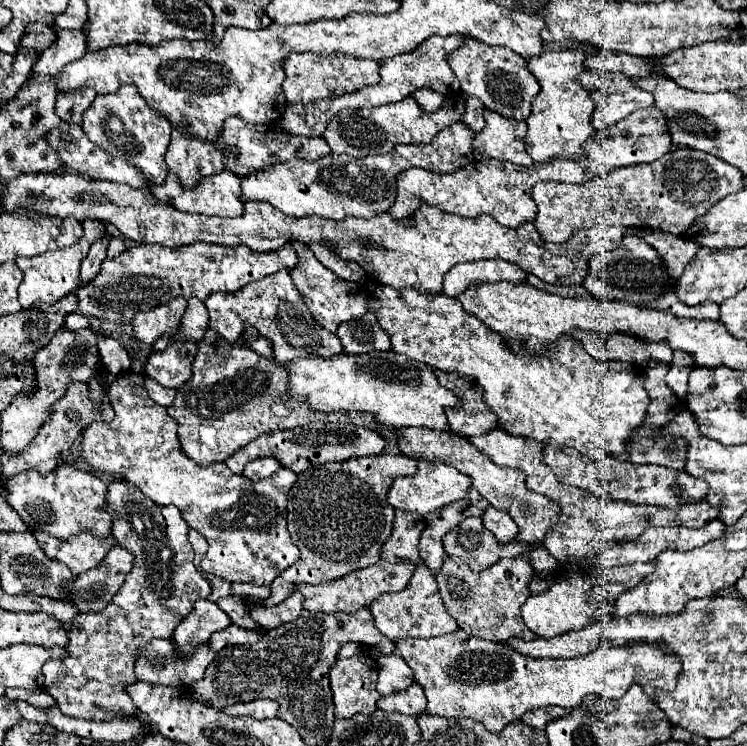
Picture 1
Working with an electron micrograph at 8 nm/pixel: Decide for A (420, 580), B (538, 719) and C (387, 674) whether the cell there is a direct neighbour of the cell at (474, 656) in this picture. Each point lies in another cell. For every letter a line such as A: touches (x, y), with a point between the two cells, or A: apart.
A: touches (427, 638)
B: touches (546, 706)
C: touches (406, 664)

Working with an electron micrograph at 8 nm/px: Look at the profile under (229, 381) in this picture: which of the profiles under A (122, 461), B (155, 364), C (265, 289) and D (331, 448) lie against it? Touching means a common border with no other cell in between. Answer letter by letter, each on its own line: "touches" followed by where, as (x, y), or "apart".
A: touches (181, 446)
B: touches (191, 367)
C: touches (238, 335)
D: touches (266, 433)

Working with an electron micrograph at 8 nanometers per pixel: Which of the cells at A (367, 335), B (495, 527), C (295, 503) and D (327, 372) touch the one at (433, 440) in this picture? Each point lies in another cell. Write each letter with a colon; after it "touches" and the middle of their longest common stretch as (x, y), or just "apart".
A: apart
B: touches (510, 518)
C: touches (408, 456)
D: touches (426, 428)

